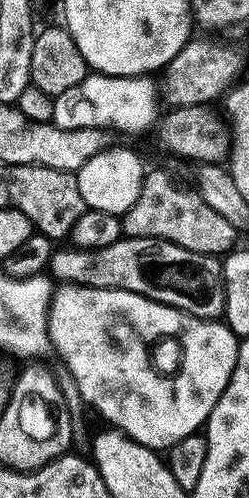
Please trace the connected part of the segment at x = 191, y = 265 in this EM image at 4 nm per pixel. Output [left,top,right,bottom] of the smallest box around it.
[48,236,226,321]

